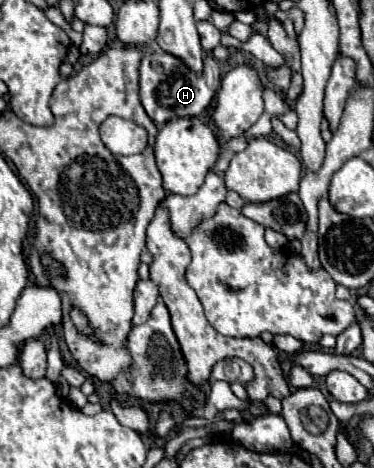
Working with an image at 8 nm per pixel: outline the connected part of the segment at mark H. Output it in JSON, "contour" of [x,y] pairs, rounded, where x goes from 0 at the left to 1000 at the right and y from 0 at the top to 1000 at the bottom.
{"contour":[[[390,113],[374,139],[374,216],[417,267],[460,250],[524,250],[567,216],[588,186],[588,139],[567,118],[545,118],[540,160],[524,160],[487,126],[455,113]]]}

